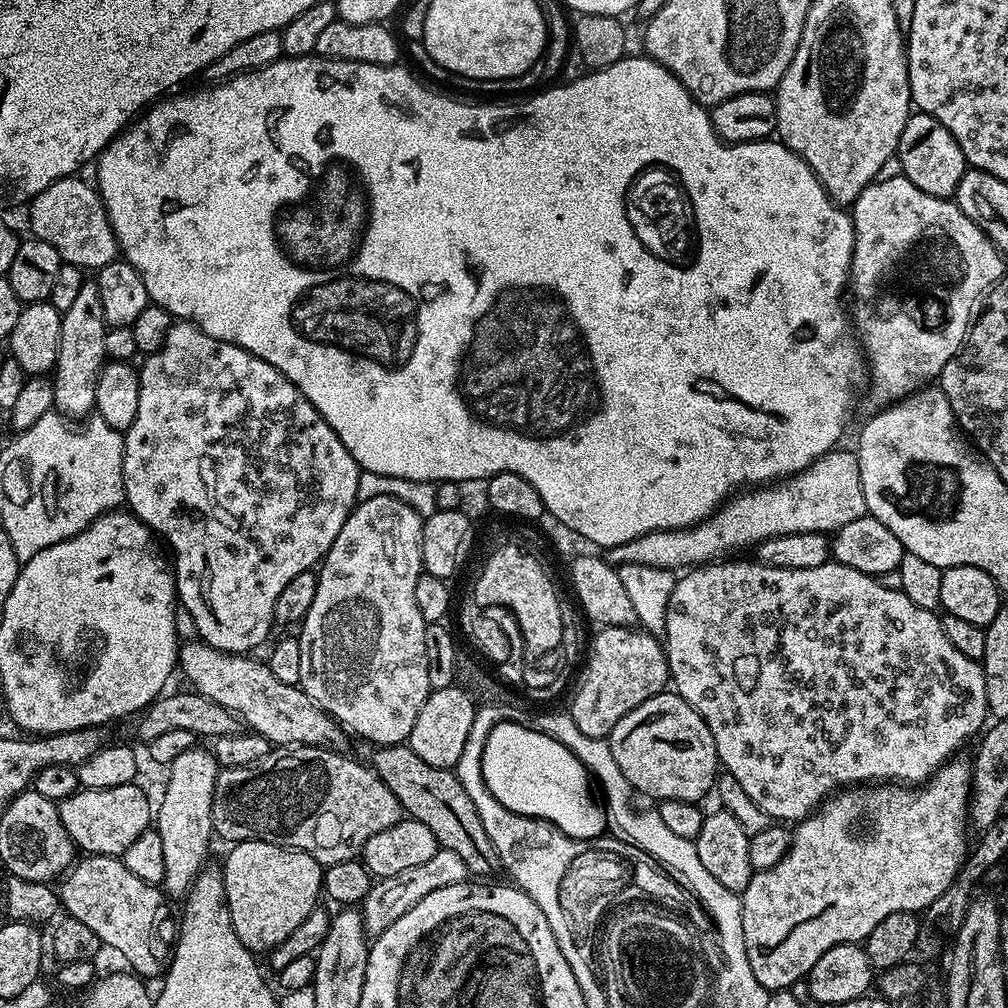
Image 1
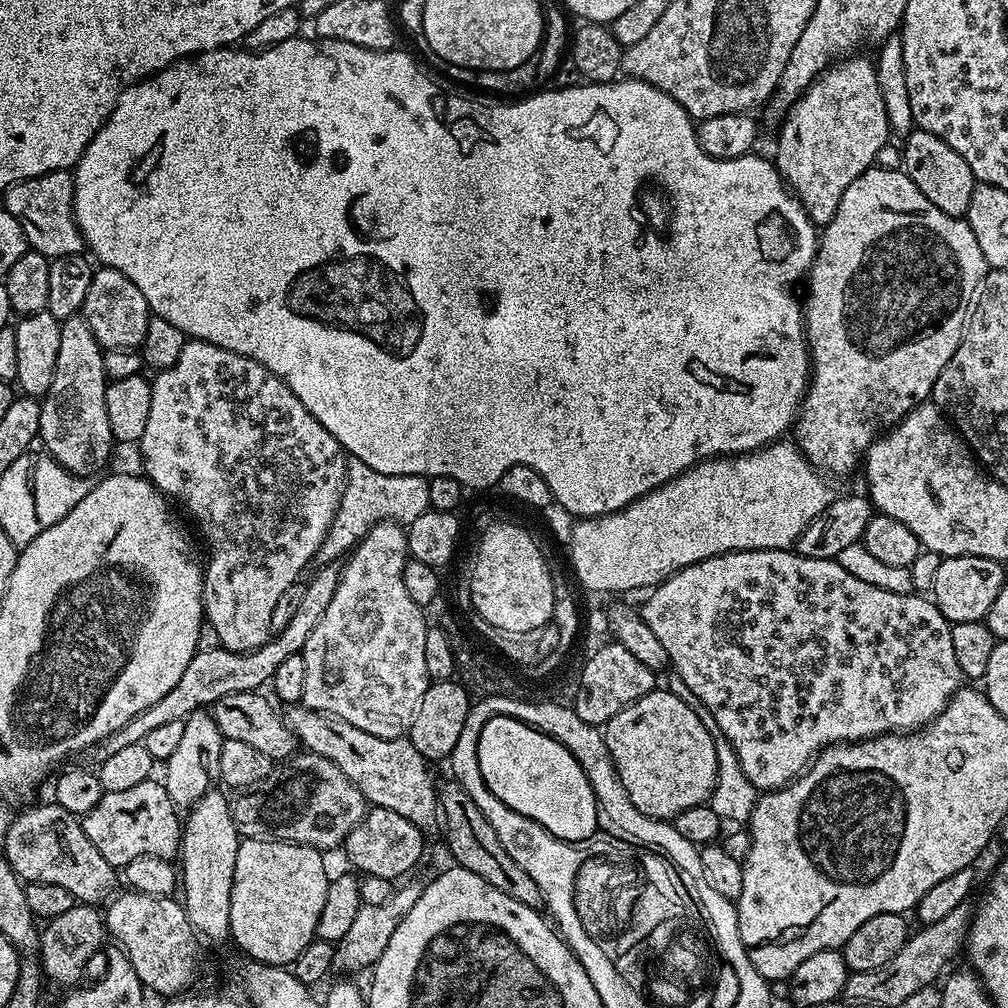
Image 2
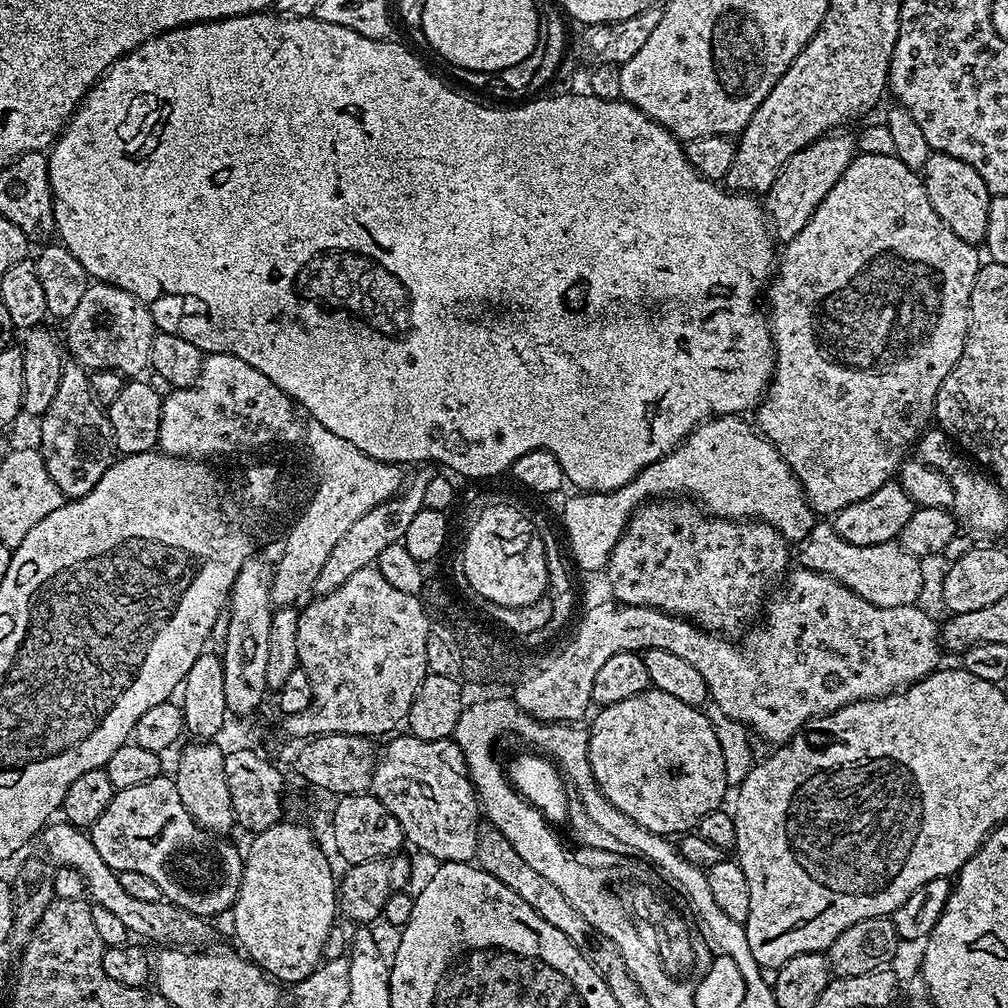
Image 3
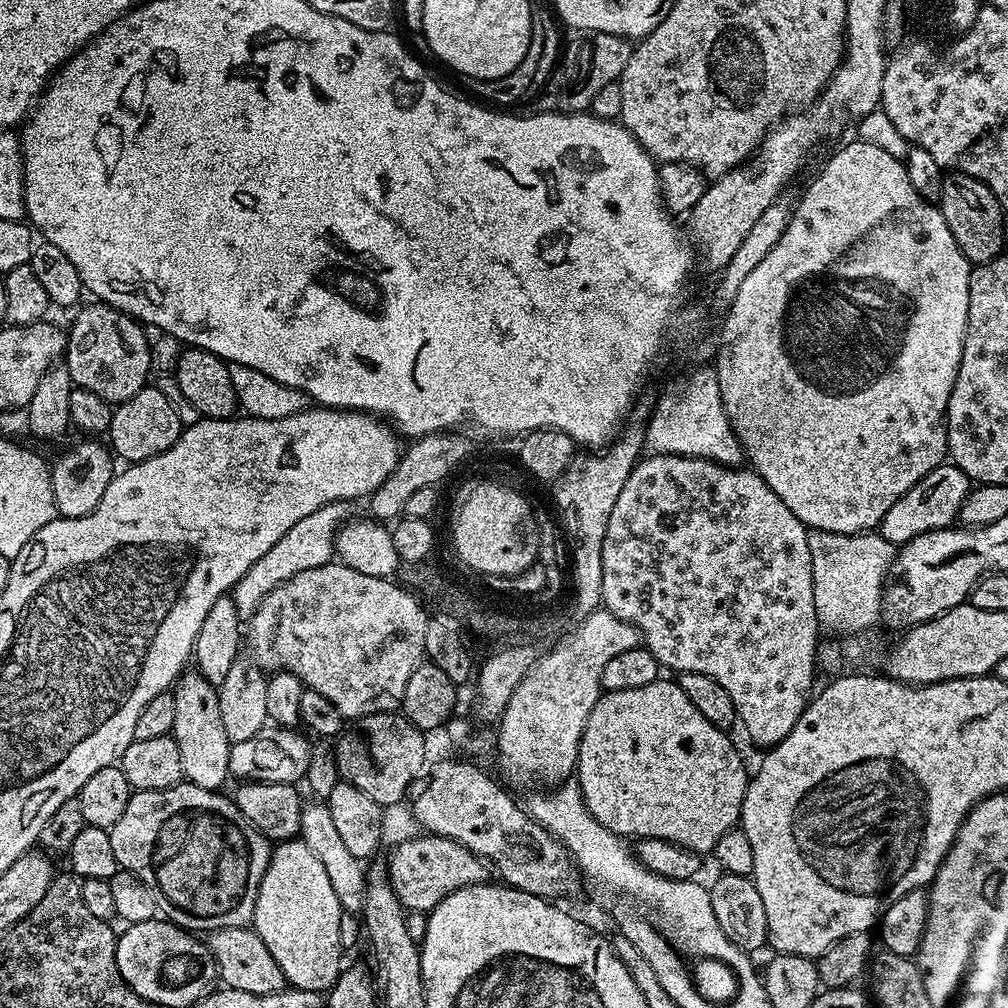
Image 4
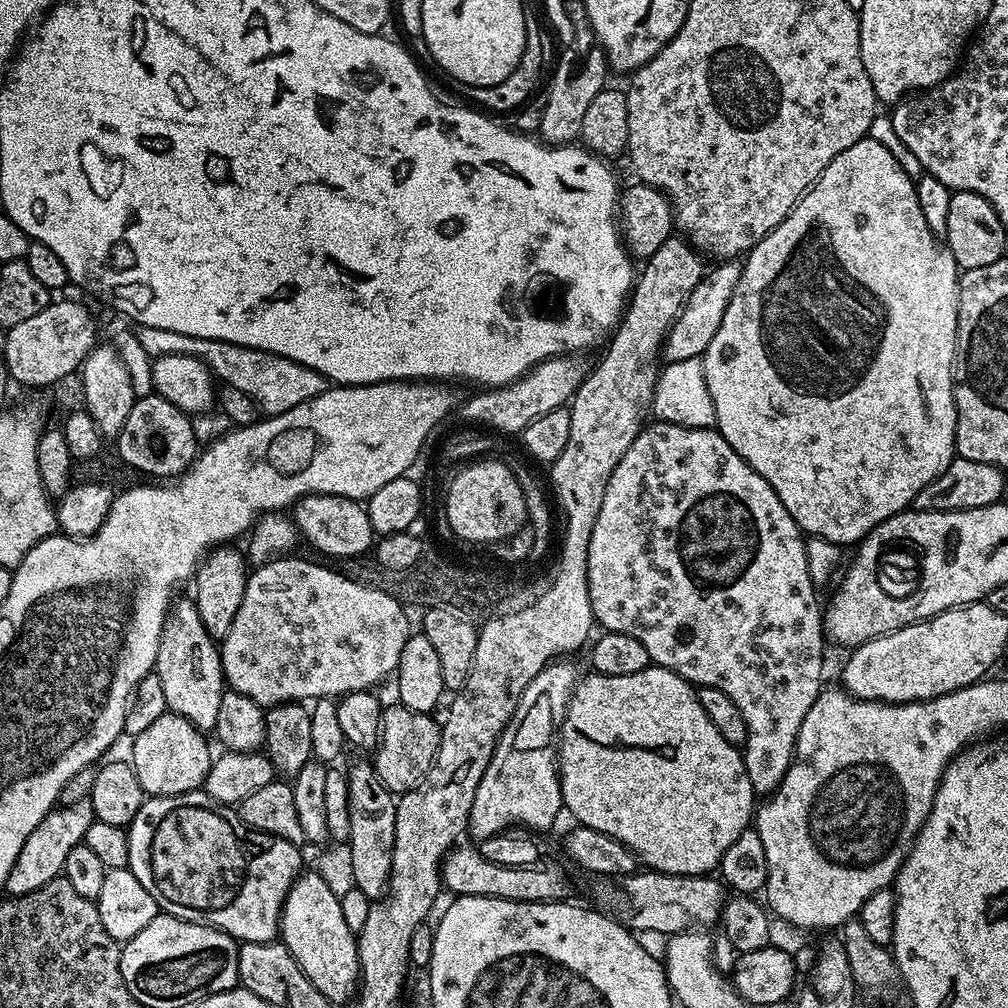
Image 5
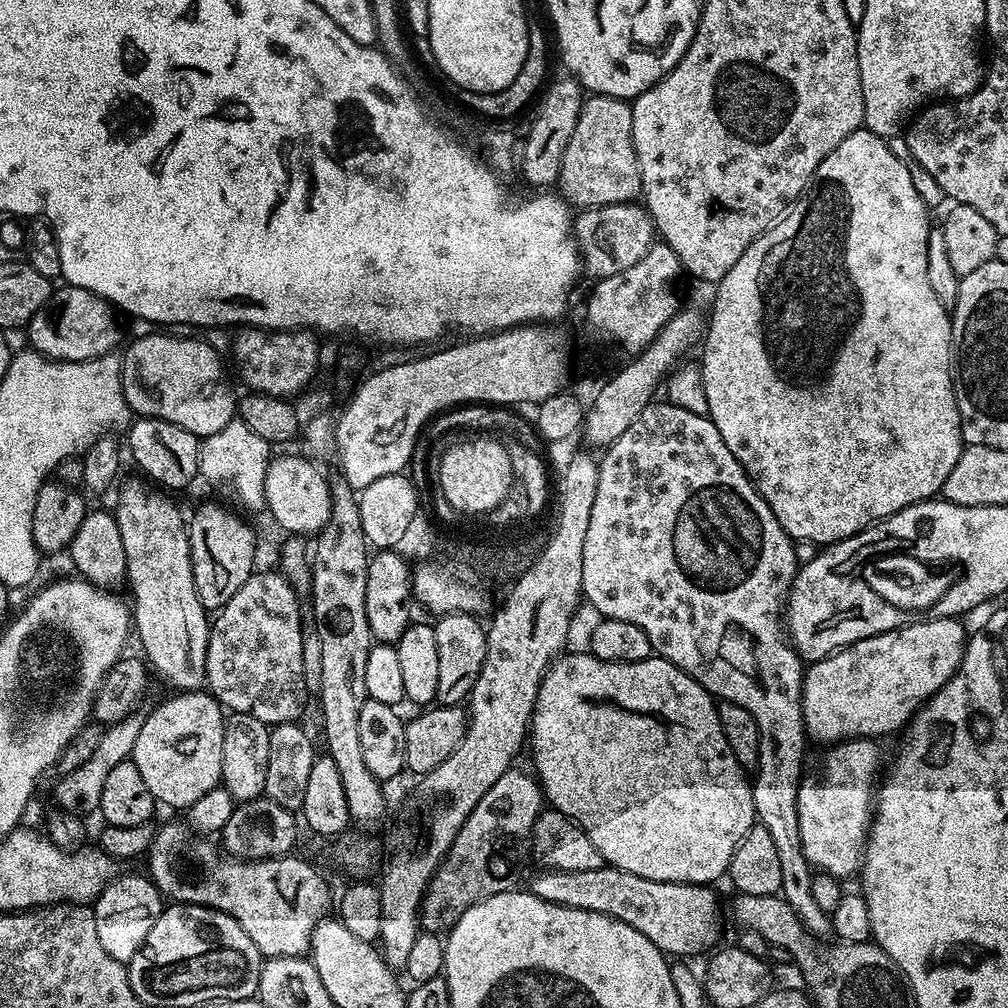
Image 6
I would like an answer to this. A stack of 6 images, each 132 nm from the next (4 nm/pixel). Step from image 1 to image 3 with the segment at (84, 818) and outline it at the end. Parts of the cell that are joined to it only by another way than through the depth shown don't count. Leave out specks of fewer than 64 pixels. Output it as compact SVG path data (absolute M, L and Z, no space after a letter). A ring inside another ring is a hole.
M161 774L150 782L142 782L142 786L119 789L110 806L106 806L102 818L92 824L90 835L94 850L102 854L102 862L106 862L113 872L146 874L150 882L158 885L163 899L177 904L182 910L190 910L195 916L213 918L219 912L227 913L238 898L244 869L241 849L239 852L228 838L213 838L192 819L186 806L182 806L182 798L178 798L178 786L171 775Z

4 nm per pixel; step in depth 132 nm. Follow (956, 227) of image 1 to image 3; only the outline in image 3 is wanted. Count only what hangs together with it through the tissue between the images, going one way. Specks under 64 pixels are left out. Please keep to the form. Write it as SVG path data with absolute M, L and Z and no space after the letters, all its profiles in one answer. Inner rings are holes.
M865 152L853 156L850 166L842 170L842 178L834 182L834 190L818 202L818 210L814 210L810 222L806 222L796 237L783 245L778 267L766 289L766 312L770 317L772 344L776 348L776 365L772 371L772 382L755 409L754 417L759 431L778 450L778 454L782 454L798 478L808 505L821 517L831 518L846 506L862 502L862 498L870 498L878 486L889 483L900 472L917 440L929 427L936 410L938 390L964 352L968 337L968 303L982 267L982 259L976 252L979 252L977 245L962 242L962 238L958 238L958 234L954 234L954 230L938 218L934 206L930 206L919 171L904 166L896 156Z

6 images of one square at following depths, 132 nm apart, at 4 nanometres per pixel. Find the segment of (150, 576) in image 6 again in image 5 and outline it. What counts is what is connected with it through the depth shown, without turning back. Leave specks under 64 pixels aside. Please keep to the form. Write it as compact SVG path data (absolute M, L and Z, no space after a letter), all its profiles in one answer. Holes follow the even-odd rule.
M177 599L168 609L162 634L158 642L154 674L162 682L162 694L166 694L167 711L186 718L200 731L208 734L218 722L218 705L226 691L224 671L220 662L217 641L202 626L195 603Z

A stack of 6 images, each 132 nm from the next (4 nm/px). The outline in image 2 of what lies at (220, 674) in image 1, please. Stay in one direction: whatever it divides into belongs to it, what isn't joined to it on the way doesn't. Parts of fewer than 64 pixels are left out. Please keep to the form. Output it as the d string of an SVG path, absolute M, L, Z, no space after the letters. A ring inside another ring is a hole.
M292 706L287 709L286 719L288 728L296 736L297 741L307 751L312 752L315 756L326 758L358 786L358 790L364 796L369 805L394 810L394 814L402 814L402 818L414 822L421 830L437 827L438 824L438 786L434 784L434 778L430 772L431 765L420 753L415 750L412 741L407 738L395 736L394 738L378 738L378 734L366 734L366 730L358 730L358 726L350 726L337 716L331 716L325 712L315 712L312 708L303 706Z

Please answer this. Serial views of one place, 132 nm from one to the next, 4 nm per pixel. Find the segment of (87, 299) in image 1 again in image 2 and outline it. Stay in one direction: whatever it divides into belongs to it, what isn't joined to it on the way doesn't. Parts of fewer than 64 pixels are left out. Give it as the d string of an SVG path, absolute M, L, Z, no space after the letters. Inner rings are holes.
M83 315L60 321L62 338L58 341L58 362L54 382L40 400L40 435L43 451L75 476L92 478L112 456L114 441L110 418L106 418L106 377L104 353Z

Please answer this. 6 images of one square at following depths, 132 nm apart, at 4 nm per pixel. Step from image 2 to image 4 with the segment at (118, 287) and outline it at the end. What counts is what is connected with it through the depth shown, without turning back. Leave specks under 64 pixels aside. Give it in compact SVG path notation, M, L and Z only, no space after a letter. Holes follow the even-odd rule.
M103 302L85 303L66 332L66 363L73 385L94 390L110 405L134 398L150 380L152 349L140 321Z

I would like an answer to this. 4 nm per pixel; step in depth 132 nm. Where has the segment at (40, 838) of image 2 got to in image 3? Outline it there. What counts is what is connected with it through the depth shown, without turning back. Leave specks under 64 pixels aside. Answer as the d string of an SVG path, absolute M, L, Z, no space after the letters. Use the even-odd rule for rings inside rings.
M67 822L56 823L49 823L43 829L43 855L53 865L78 870L84 879L84 887L91 903L106 906L106 910L113 911L133 937L141 936L144 940L157 940L157 945L160 946L177 946L185 950L203 950L213 943L212 928L208 925L211 923L205 917L195 916L190 910L182 910L177 904L163 898L154 902L142 902L133 898L122 886L119 875L110 866L106 866L106 862L102 862L102 854L94 850L94 842L87 831Z

